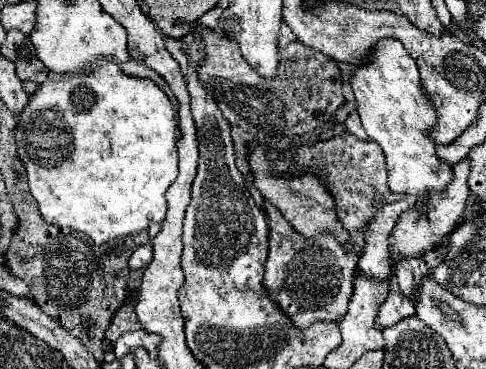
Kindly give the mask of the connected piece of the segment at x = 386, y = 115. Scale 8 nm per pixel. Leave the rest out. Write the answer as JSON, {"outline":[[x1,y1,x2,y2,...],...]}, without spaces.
{"outline":[[381,40,377,44,377,50,373,52,371,62,365,68,359,68,351,76,351,88,355,94,355,100,359,104,359,116,363,122,365,132,371,140,375,140,385,154,387,170,389,170,389,188,391,192,405,192,415,200,415,206,425,206,427,198,431,194,445,192,445,186,453,180,453,166,449,162,441,162,437,158,431,130,437,124,437,112,433,106,433,100,429,100,429,94,421,90,421,74,415,64,415,60,407,54,403,44,399,40]]}

